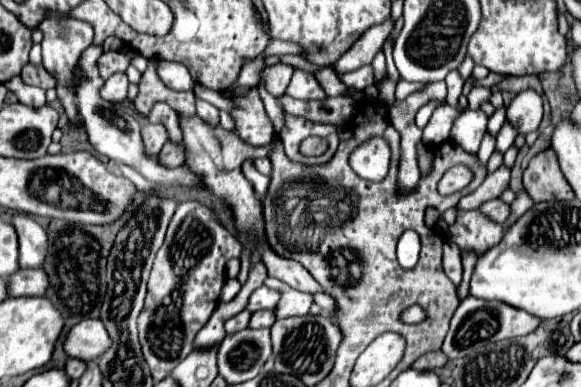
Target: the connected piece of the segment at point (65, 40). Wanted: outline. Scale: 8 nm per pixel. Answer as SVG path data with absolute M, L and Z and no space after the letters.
M46 18L38 24L38 30L42 30L42 34L44 34L44 38L42 38L42 62L50 72L54 72L54 76L56 74L66 76L66 72L70 72L70 68L74 68L80 54L94 40L92 28L88 28L88 24L80 22L80 20L48 20Z

